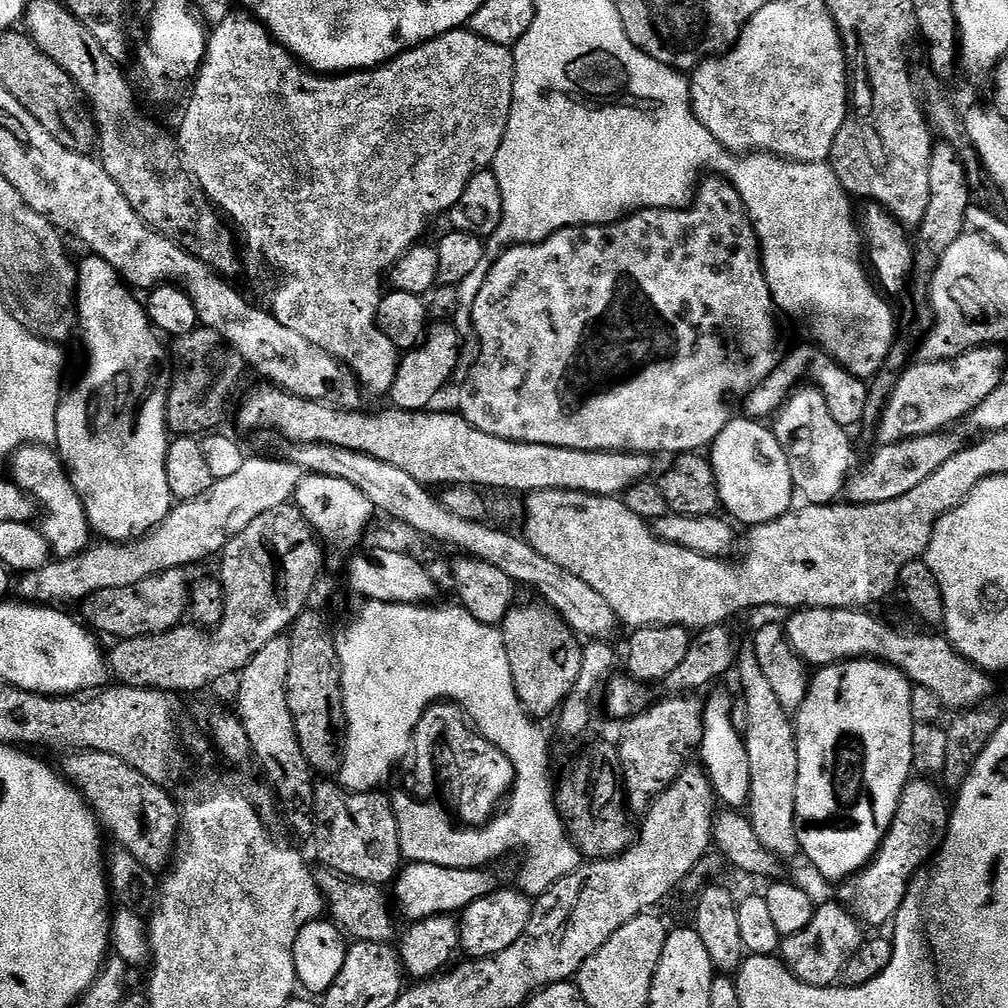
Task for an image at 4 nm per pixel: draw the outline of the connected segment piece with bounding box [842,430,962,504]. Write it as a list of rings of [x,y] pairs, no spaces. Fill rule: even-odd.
[[[945,430],[906,438],[893,444],[880,444],[877,452],[861,468],[859,465],[849,475],[842,493],[843,499],[849,504],[877,504],[890,502],[893,498],[902,498],[902,494],[910,494],[914,486],[926,482],[926,478],[930,478],[934,470],[946,466],[946,462],[950,462],[950,458],[960,452],[962,441],[954,433],[955,431]]]

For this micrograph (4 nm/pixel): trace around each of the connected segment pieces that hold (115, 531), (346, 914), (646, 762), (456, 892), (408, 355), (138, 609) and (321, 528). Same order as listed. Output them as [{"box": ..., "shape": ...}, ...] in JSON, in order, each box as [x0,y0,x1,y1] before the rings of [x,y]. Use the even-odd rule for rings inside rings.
[{"box":[55,254,174,544],"shape":[[[95,254],[85,255],[84,261],[79,261],[76,269],[76,314],[78,317],[78,328],[82,333],[84,331],[84,344],[88,347],[88,373],[80,380],[80,385],[73,392],[65,391],[63,393],[60,405],[58,406],[58,418],[56,419],[56,443],[55,451],[64,462],[65,468],[68,469],[68,477],[78,494],[78,498],[84,503],[84,513],[88,519],[88,527],[93,533],[96,532],[105,541],[114,544],[127,544],[135,542],[142,536],[147,536],[153,528],[160,525],[166,518],[166,514],[171,512],[174,507],[170,482],[166,478],[166,458],[168,457],[169,441],[159,440],[156,436],[139,436],[136,433],[136,407],[140,404],[140,399],[144,396],[144,391],[148,388],[148,383],[152,380],[152,367],[156,364],[156,359],[160,356],[160,344],[158,333],[152,327],[152,321],[149,320],[148,314],[143,303],[136,301],[137,293],[129,285],[121,280],[120,275],[116,272],[110,262],[106,262],[102,257]]]},{"box":[316,870,397,944],"shape":[[[331,870],[317,871],[316,881],[320,886],[320,892],[324,895],[327,915],[331,917],[345,937],[353,941],[382,942],[383,944],[397,939],[397,913],[394,911],[394,904],[389,893],[387,896],[384,893],[387,891],[381,885],[352,880],[349,876],[341,876],[339,872]],[[392,908],[394,913],[392,913]]]},{"box":[618,694,704,798],"shape":[[[672,694],[667,698],[669,700],[661,704],[653,702],[642,714],[623,721],[618,751],[622,780],[631,795],[633,792],[640,796],[645,792],[648,798],[659,796],[665,783],[664,775],[669,772],[669,777],[679,776],[685,767],[688,747],[699,746],[702,742],[704,700],[696,694]]]},{"box":[394,862,502,922],"shape":[[[408,862],[401,867],[400,874],[394,881],[394,889],[396,888],[394,900],[398,905],[399,911],[401,913],[404,911],[409,916],[407,919],[412,922],[425,920],[431,916],[459,914],[474,902],[478,902],[478,898],[486,898],[492,892],[500,891],[502,881],[500,881],[499,874],[495,872],[496,870],[492,866],[487,868],[451,868],[450,866],[438,866],[430,862],[418,862],[417,864]]]},{"box":[390,322,460,412],"shape":[[[440,322],[429,327],[420,345],[403,353],[390,393],[391,403],[395,407],[411,412],[427,409],[431,405],[428,403],[447,386],[448,379],[455,374],[460,364],[460,332],[454,324]]]},{"box":[79,568,192,640],"shape":[[[175,568],[146,578],[133,588],[98,590],[79,601],[79,615],[85,625],[91,626],[97,633],[105,632],[116,640],[166,634],[172,628],[180,628],[189,615],[192,580],[188,574],[188,568]]]},{"box":[294,474,374,549],"shape":[[[315,474],[301,475],[294,503],[306,518],[306,522],[310,522],[313,532],[329,549],[330,547],[359,549],[360,539],[363,538],[372,516],[374,517],[370,498],[366,498],[366,494],[358,490],[358,486],[350,486],[346,478],[330,478]]]}]

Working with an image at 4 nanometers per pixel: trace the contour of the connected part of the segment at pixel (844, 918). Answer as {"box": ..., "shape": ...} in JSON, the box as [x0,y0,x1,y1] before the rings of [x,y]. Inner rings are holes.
{"box":[779,903,866,988],"shape":[[[821,903],[816,909],[814,918],[810,918],[810,926],[802,930],[797,936],[785,936],[780,941],[779,959],[784,961],[785,966],[810,986],[827,988],[835,985],[840,979],[842,966],[854,958],[854,954],[866,939],[866,932],[859,920],[852,913],[844,909],[843,904]]]}

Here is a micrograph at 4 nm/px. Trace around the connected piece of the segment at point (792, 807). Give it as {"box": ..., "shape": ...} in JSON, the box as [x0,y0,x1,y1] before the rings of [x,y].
{"box":[734,643,800,858],"shape":[[[741,643],[734,665],[740,671],[740,688],[744,691],[742,735],[746,755],[750,758],[750,798],[746,815],[752,821],[758,842],[776,856],[787,858],[800,852],[796,833],[796,803],[798,802],[798,746],[796,725],[789,709],[778,702],[778,694],[770,686],[762,666],[758,666],[755,643]]]}

